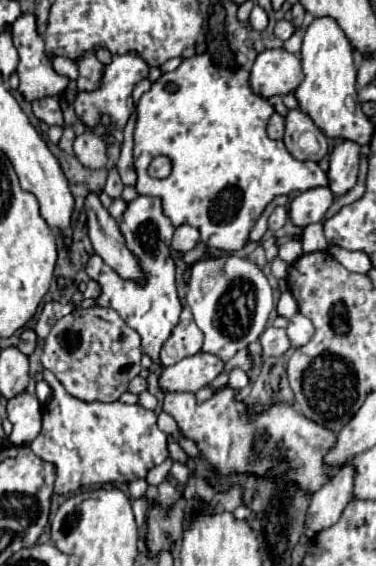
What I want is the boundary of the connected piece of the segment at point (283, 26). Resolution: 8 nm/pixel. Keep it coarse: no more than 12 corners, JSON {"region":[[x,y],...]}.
{"region":[[279,20],[275,26],[275,36],[289,40],[295,26],[287,20]]}

